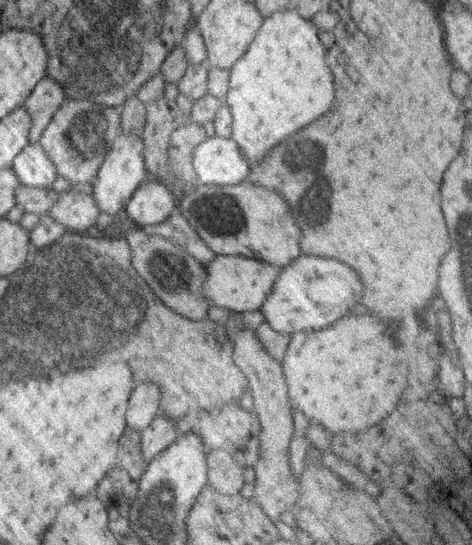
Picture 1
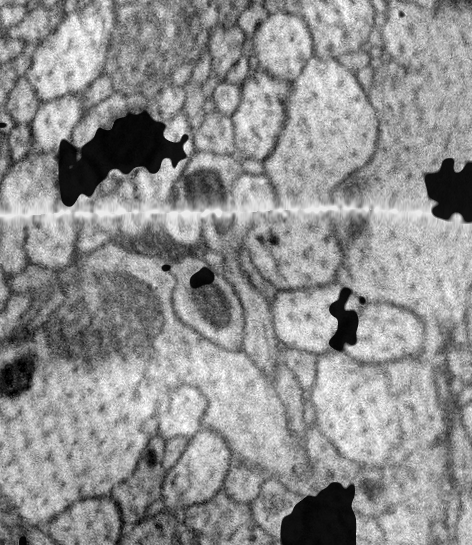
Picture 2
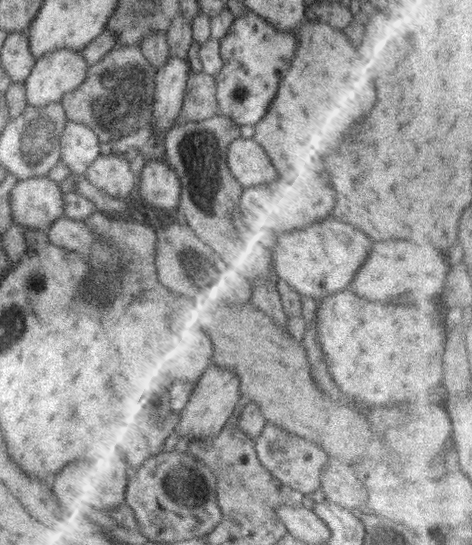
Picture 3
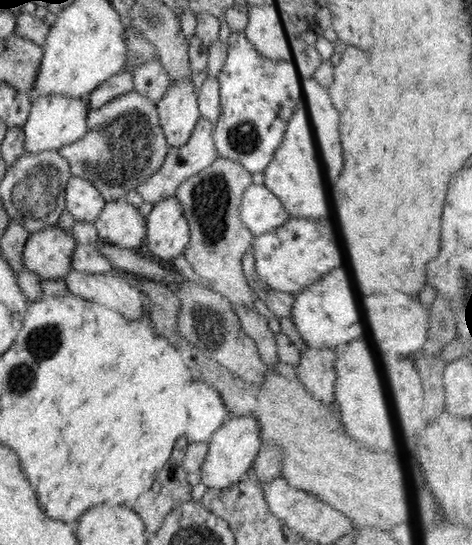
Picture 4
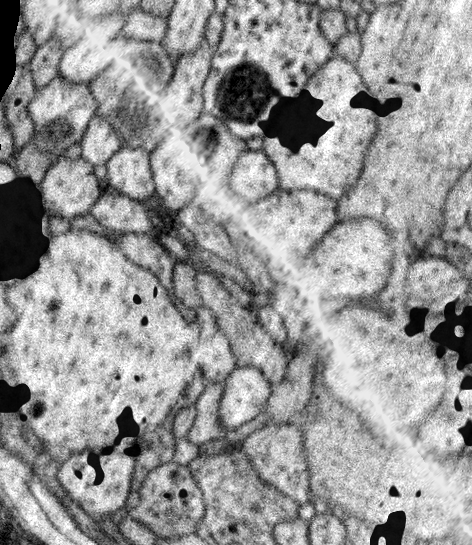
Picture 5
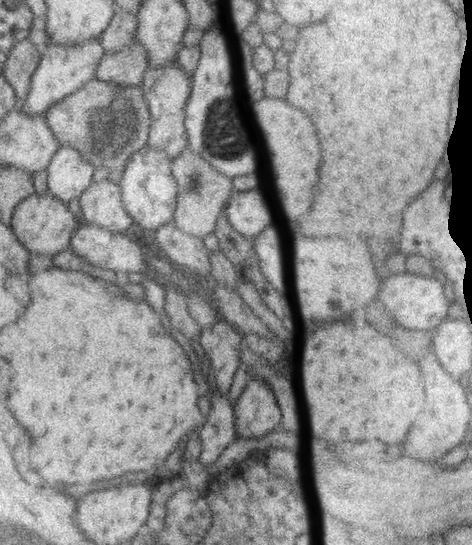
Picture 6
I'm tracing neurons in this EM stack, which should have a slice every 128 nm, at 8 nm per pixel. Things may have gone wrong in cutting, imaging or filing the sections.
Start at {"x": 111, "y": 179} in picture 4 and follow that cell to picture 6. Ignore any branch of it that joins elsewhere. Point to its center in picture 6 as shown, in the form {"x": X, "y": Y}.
{"x": 107, "y": 121}

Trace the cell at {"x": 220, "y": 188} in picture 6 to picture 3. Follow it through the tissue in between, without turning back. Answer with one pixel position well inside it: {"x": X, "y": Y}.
{"x": 198, "y": 152}

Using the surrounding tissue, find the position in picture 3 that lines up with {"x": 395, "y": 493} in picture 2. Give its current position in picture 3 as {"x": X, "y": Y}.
{"x": 394, "y": 434}

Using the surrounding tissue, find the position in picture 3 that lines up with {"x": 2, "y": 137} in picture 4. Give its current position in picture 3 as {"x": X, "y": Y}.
{"x": 10, "y": 74}

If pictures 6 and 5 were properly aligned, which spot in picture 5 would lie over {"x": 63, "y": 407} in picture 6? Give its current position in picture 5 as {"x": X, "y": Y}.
{"x": 77, "y": 361}

